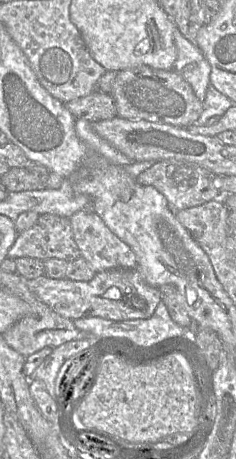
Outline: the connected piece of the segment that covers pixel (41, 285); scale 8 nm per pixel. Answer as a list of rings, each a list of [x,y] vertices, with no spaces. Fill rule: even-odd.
[[[112,269],[96,273],[89,281],[72,281],[69,279],[52,279],[45,275],[27,280],[27,285],[32,292],[45,303],[56,314],[68,318],[72,321],[87,317],[100,317],[113,321],[125,321],[134,319],[148,319],[150,318],[157,305],[161,302],[161,296],[158,288],[148,285],[140,276],[136,269]],[[110,287],[117,287],[121,294],[121,300],[112,300],[104,297],[105,291]]]

